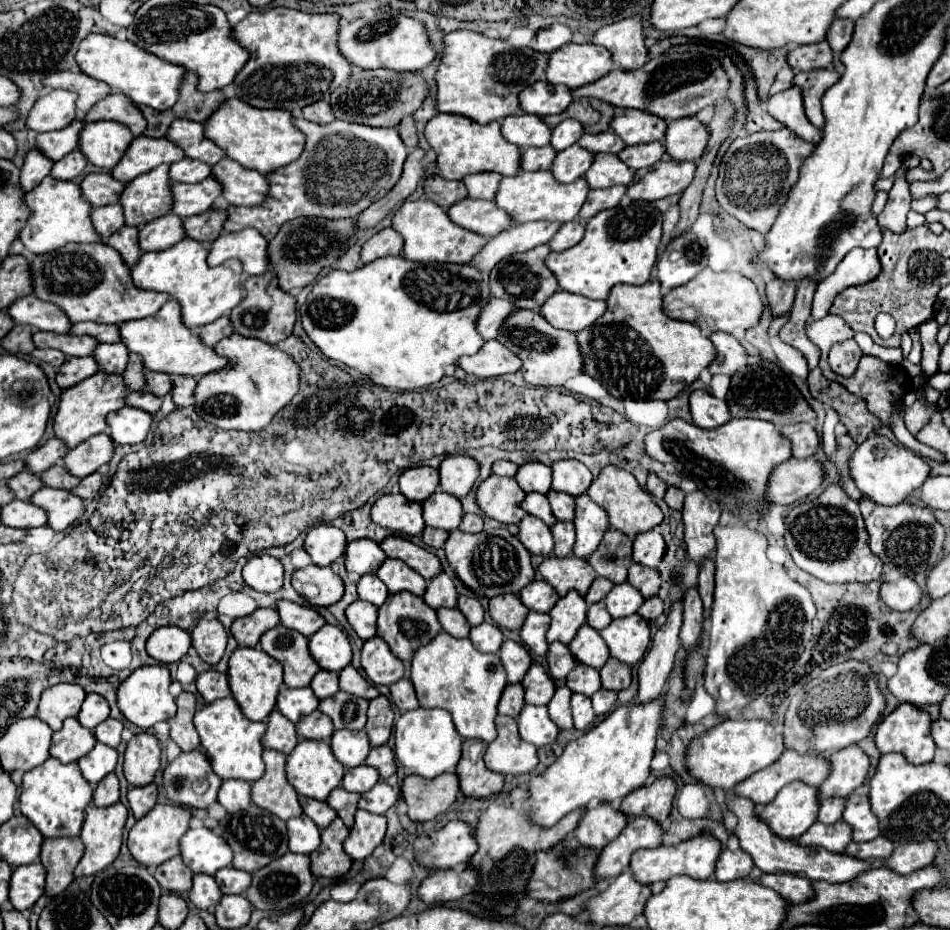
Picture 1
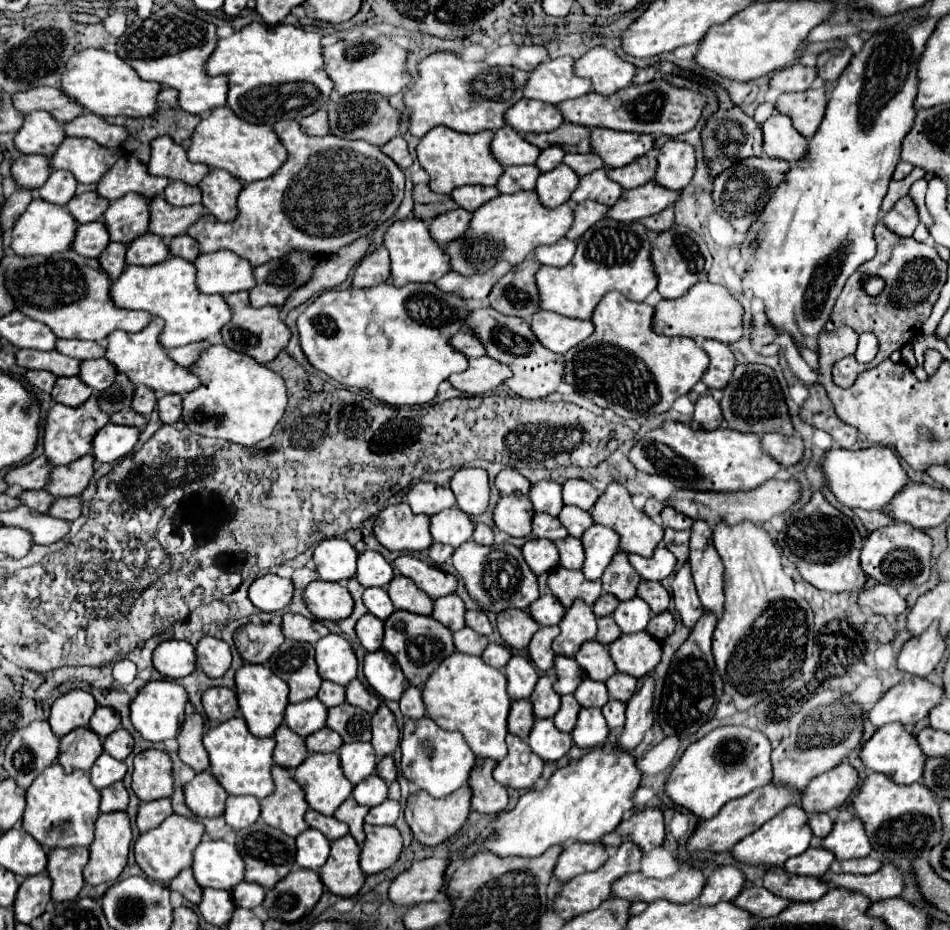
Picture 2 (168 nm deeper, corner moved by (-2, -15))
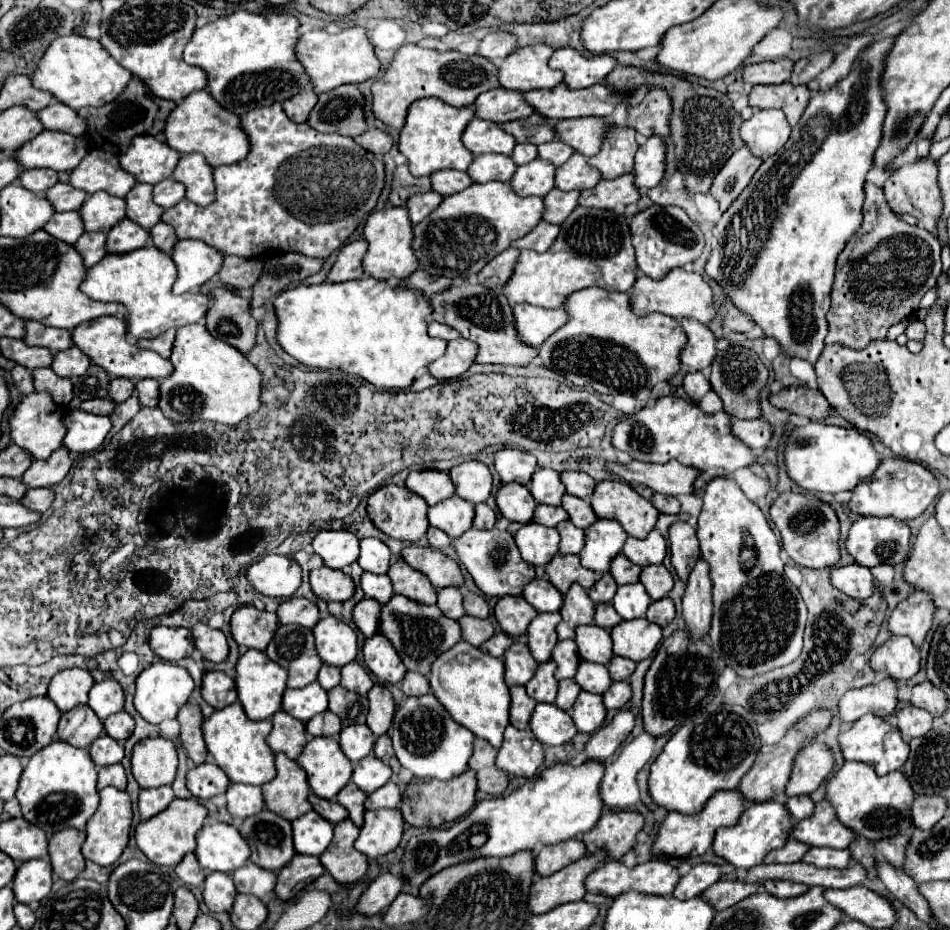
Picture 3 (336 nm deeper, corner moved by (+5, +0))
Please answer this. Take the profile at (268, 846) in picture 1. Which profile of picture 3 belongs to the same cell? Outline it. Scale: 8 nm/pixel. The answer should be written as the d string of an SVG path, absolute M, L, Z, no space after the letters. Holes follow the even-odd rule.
M264 809L262 813L258 813L254 817L244 819L244 823L240 827L240 833L242 833L242 837L248 841L248 845L252 849L250 859L260 867L264 865L264 869L268 869L268 871L280 871L296 855L294 843L292 843L292 825L290 825L290 821L282 819L276 813L272 815L268 809Z

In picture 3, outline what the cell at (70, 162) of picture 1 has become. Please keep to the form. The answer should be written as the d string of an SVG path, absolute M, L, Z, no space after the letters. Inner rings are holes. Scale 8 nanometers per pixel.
M26 169L18 175L18 183L32 193L44 193L58 183L58 173L52 169Z

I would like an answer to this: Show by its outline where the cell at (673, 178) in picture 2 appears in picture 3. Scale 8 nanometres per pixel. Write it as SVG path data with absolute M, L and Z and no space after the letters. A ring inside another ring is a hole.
M650 137L640 145L634 159L634 185L642 189L656 187L664 177L664 143L660 137Z

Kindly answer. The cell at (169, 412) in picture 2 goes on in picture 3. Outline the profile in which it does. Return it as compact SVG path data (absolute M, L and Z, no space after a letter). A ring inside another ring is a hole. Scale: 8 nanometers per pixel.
M140 379L140 381L136 381L134 387L138 393L140 405L144 405L144 407L158 405L158 381L156 379Z

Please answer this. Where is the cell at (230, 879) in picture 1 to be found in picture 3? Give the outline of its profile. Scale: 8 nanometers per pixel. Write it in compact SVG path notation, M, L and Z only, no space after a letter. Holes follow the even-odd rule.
M248 861L236 873L232 873L232 877L236 881L238 893L252 893L260 899L266 899L268 895L272 895L276 885L276 873L262 869L252 861Z

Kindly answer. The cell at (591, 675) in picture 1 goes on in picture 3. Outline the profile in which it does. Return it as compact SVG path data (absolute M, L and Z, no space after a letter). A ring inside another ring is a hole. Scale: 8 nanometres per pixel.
M586 661L580 663L574 679L584 691L590 691L590 693L604 693L612 685L612 679L610 679L606 665L586 663Z

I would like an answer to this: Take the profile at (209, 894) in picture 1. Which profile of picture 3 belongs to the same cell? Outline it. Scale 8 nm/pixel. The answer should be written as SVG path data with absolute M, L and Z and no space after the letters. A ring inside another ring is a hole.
M210 873L204 881L204 901L210 911L230 911L236 893L234 879L228 873Z

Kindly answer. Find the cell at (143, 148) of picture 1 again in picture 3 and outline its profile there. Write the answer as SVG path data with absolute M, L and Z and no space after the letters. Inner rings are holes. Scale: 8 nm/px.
M94 149L84 157L84 161L80 161L76 169L72 169L68 183L86 191L88 195L106 191L114 197L124 197L124 193L136 185L136 179L120 169L116 153Z

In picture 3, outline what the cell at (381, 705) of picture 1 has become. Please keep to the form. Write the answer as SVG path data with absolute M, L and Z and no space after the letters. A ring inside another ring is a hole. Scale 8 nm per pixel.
M374 685L368 691L368 701L370 701L370 711L368 711L368 727L376 737L384 735L394 717L394 699L388 687L384 685Z

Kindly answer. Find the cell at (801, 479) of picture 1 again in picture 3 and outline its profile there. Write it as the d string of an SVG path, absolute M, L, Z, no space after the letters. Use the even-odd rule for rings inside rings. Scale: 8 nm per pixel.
M630 461L626 465L606 463L606 467L626 483L642 483L664 495L692 495L694 479L698 475L696 469L684 467L678 461L670 461L666 465L642 461Z

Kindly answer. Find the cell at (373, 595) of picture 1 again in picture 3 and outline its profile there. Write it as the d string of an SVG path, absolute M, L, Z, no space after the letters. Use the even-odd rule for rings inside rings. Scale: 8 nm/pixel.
M364 571L362 579L360 579L360 585L362 585L366 597L372 597L372 599L376 599L382 605L388 603L390 597L394 595L392 581L390 581L388 575L376 575L376 573Z

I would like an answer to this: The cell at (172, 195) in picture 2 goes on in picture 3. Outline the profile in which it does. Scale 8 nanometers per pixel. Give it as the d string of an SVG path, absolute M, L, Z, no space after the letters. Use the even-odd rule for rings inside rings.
M174 179L160 181L154 185L154 203L160 205L162 209L170 209L178 201L184 199L184 193L186 193L186 189L178 181L174 181Z

